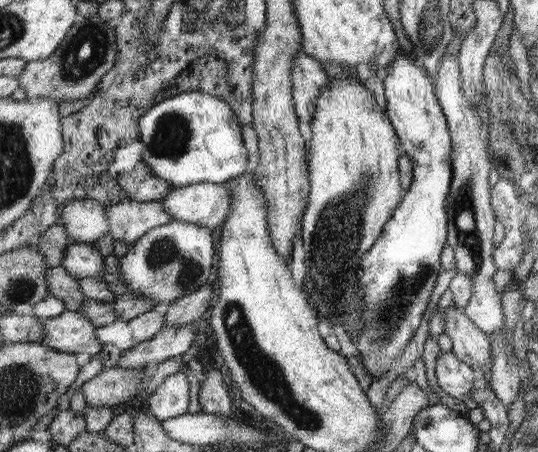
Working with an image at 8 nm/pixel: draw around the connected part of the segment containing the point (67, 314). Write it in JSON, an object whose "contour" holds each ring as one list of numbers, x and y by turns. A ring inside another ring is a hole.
{"contour":[[66,311,59,317,44,320,43,345,58,352,70,354,101,354,106,346,97,339,96,326,82,312]]}

